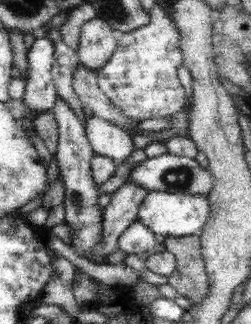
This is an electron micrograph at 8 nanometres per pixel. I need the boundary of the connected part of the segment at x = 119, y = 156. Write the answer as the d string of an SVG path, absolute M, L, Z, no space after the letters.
M92 115L83 125L95 155L106 156L119 165L135 150L133 136L105 119Z

